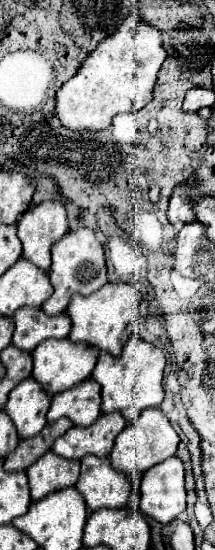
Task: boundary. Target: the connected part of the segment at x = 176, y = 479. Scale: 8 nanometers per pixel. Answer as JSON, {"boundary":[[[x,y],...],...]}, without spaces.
{"boundary":[[[176,456],[156,464],[144,474],[142,514],[160,524],[170,524],[176,518],[188,520],[184,468]]]}

